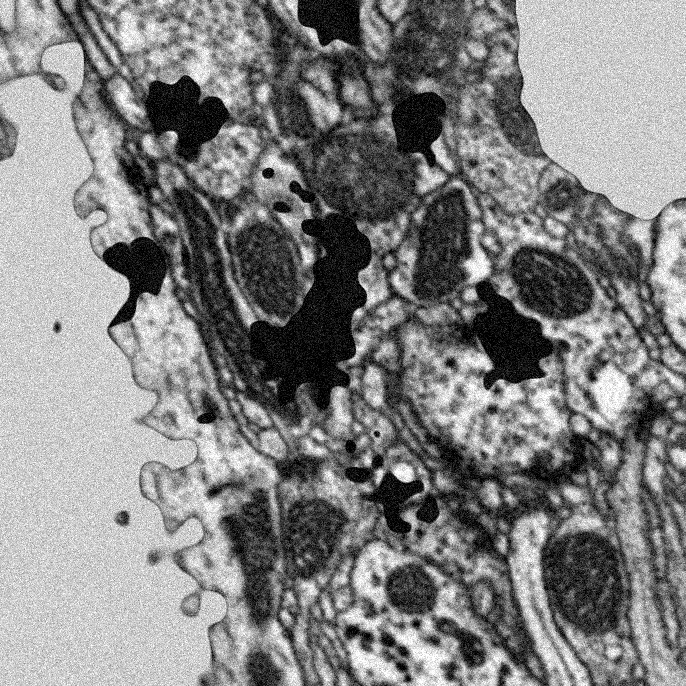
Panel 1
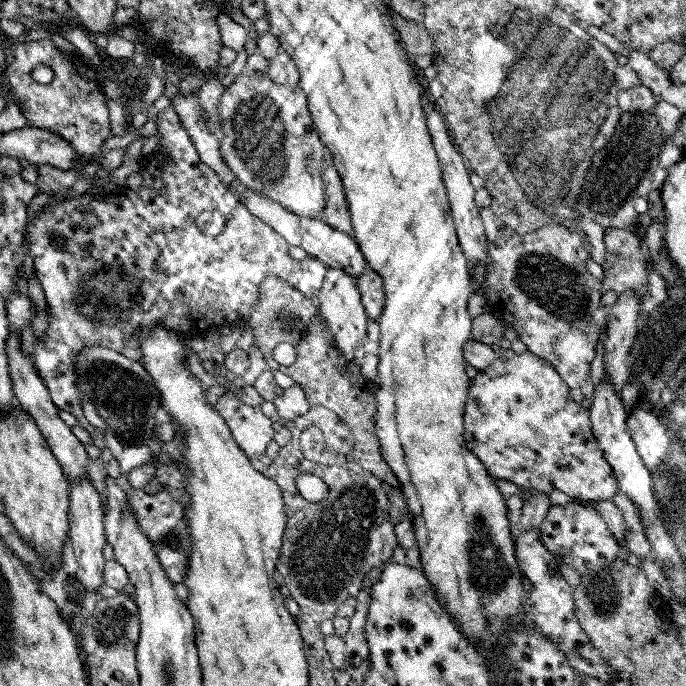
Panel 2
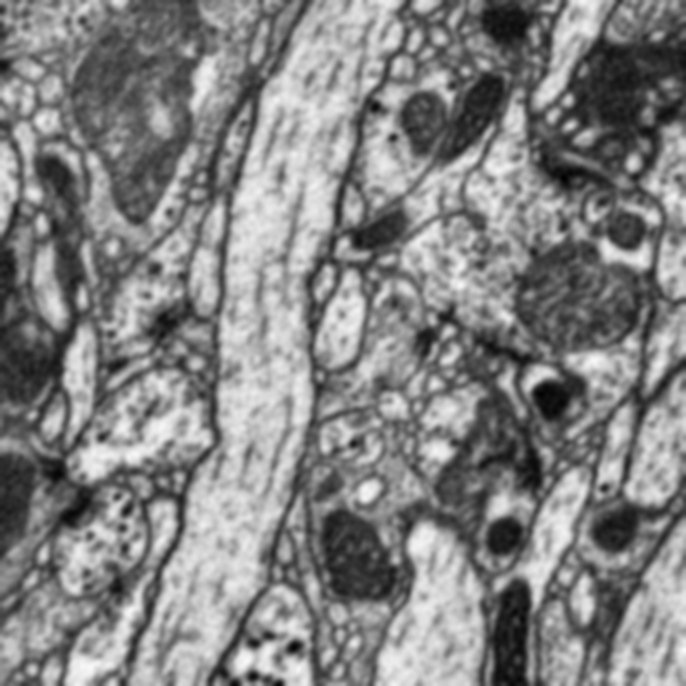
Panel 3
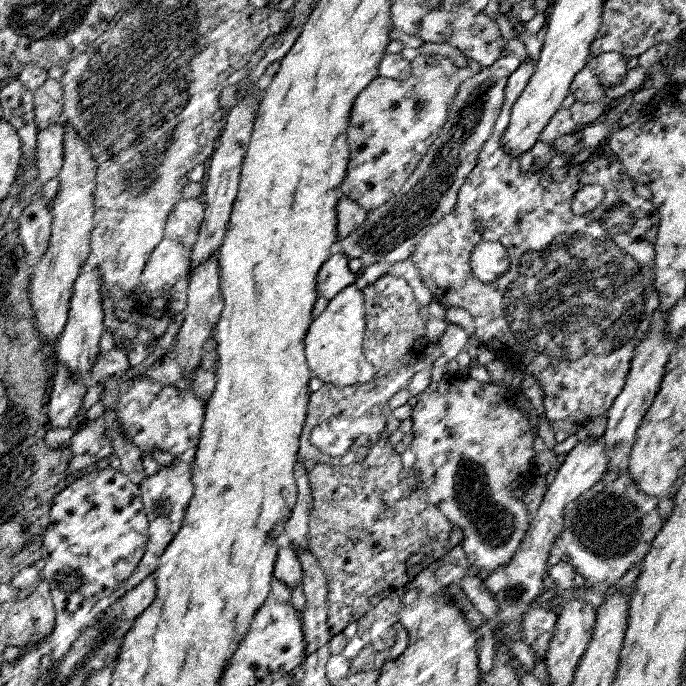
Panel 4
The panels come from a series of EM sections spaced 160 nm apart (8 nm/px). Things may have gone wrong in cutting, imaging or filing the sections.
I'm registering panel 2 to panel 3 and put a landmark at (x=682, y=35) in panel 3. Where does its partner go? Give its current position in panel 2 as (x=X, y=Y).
(x=3, y=35)

